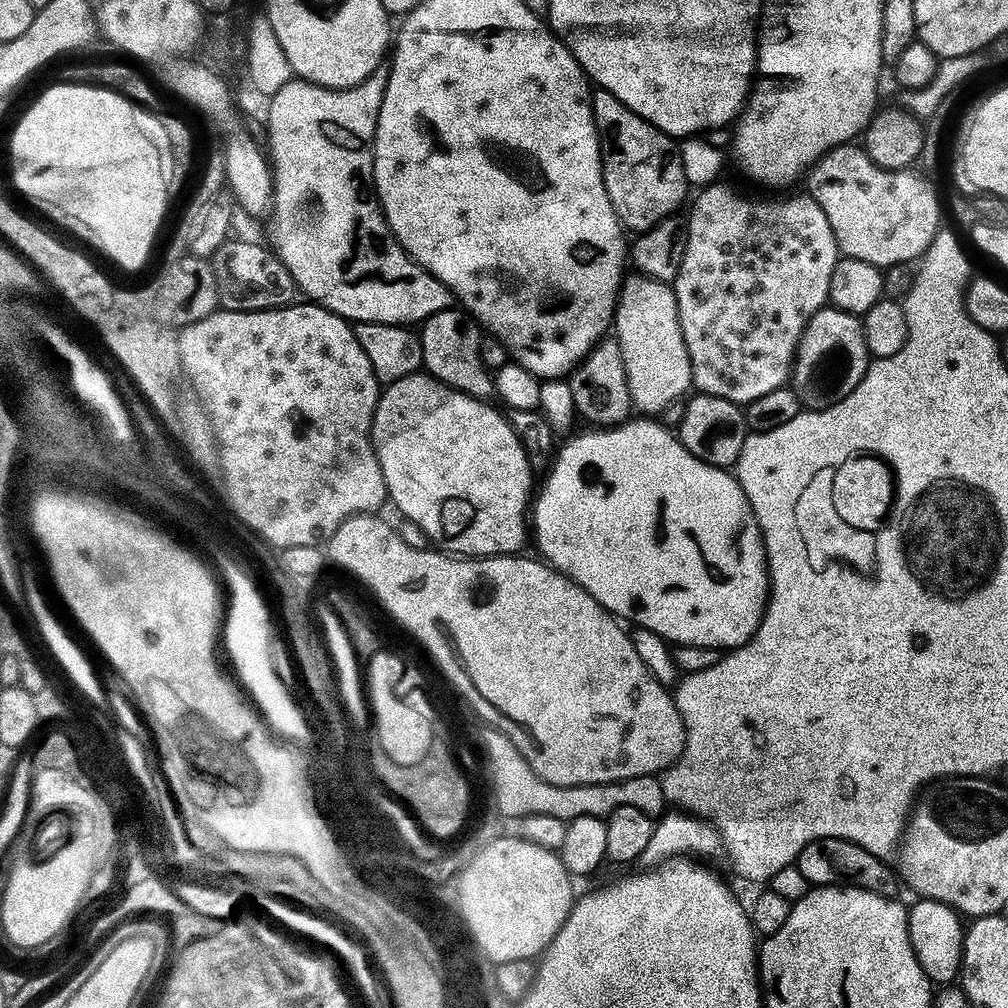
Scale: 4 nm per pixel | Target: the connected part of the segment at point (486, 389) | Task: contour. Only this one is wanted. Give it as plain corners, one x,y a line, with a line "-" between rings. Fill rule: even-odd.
453,306
423,321
418,335
422,342
423,367
427,375
441,380
449,388
457,388
458,391
471,396
488,398
491,397
491,392
493,395
494,376
483,362
483,344
486,336
475,316

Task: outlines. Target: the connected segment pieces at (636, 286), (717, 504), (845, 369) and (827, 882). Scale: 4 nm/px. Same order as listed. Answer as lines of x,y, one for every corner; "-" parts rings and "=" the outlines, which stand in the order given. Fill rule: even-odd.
629,275
621,283
616,302
614,336
624,352
632,407
637,413
663,413
665,408
685,395
683,392
687,388
693,387
692,363
686,350
672,284
664,284
649,276
=
632,418
627,422
618,424
614,428
600,428
599,430
588,430
592,432
580,432
577,436
575,434
569,435
568,441
559,445
558,451
552,461
552,467
548,469
546,475
543,477
544,485
539,485
538,491
534,496
534,503
530,508
530,532
534,537
534,544
536,540
536,548
541,557
547,563
551,564
556,571
561,572
563,576
568,576
575,584
582,586
582,590
586,590
590,594
590,598
594,598
607,612
612,613
613,616
619,618
621,621
629,622
637,628
645,628
646,630
654,630
654,634
658,634
662,639
671,642
673,645
679,646
682,644
689,644
690,646
706,646
707,648
718,648
721,650
731,650
734,648
741,648
746,641
752,637
758,630
758,626
764,617
764,606
768,602
768,559
764,553
764,539
760,533
758,522
752,513
750,502
746,498
746,494
742,490
742,486
736,480
735,475
727,468
715,468
712,464
706,463
705,460
699,460
694,454
690,454
684,445
680,443
677,433
669,430
663,423
657,422
652,418
=
825,306
809,318
804,328
796,349
790,384
795,388
801,405
828,408
854,391
869,367
870,353
864,337
863,319
841,308
=
818,838
800,851
794,868
795,871
800,871
812,886
836,886
841,882
847,882
857,888
869,888
879,896
895,897
896,891
902,888
902,880
897,869
895,872
888,863
885,857
870,854
870,850
858,846
853,840

